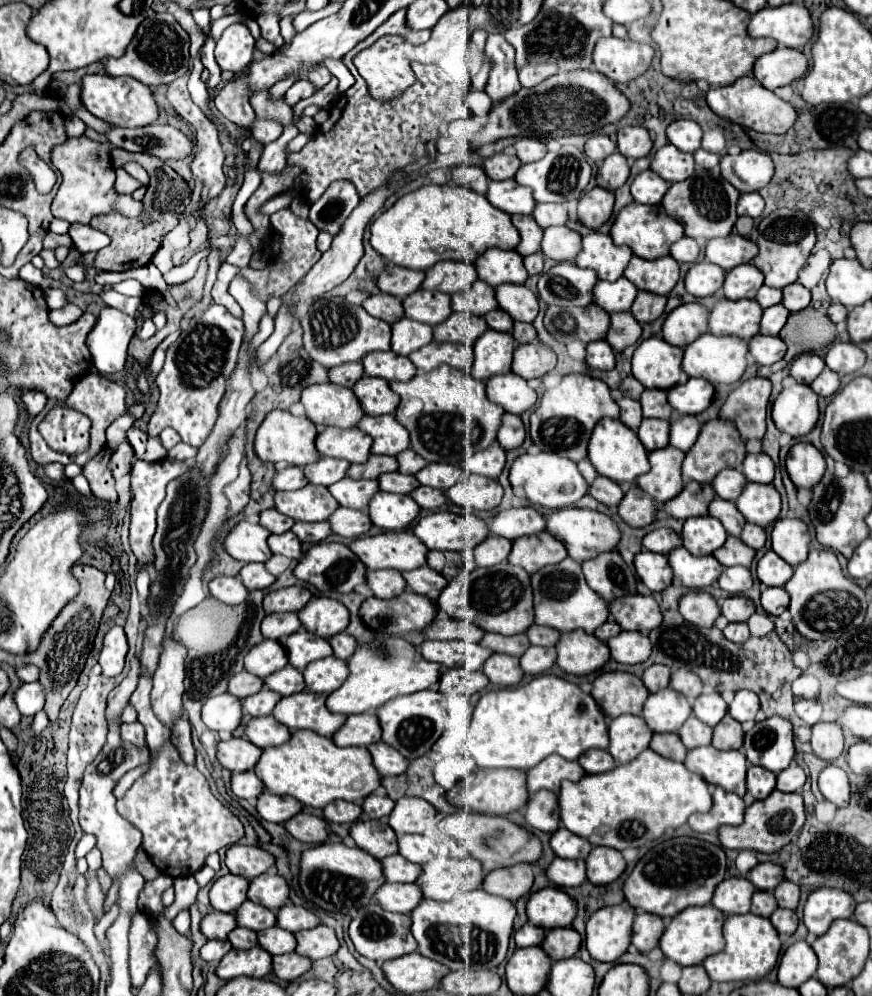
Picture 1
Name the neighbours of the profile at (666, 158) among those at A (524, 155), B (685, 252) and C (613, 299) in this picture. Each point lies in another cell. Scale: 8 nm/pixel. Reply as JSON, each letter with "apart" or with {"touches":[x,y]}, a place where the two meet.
{"A":"apart","B":"apart","C":"apart"}

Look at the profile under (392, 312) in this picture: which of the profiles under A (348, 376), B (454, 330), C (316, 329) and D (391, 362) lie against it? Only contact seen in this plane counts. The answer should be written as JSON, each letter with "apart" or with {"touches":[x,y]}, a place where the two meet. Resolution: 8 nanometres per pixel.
{"A":"apart","B":"apart","C":{"touches":[374,316]},"D":"apart"}

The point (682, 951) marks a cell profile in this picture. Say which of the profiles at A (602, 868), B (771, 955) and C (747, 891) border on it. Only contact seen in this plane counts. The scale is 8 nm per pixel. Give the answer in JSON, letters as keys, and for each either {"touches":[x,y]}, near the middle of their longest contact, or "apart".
{"A":"apart","B":{"touches":[724,941]},"C":{"touches":[718,908]}}

